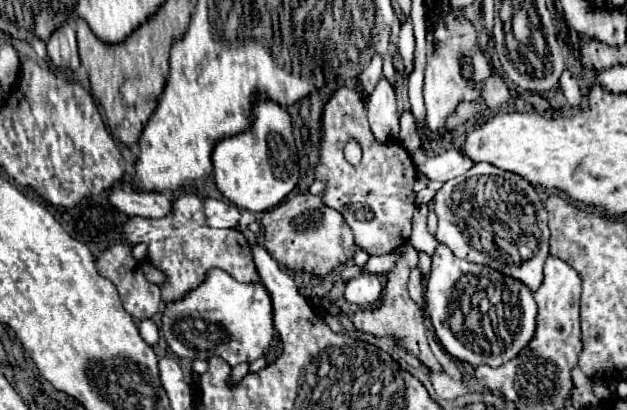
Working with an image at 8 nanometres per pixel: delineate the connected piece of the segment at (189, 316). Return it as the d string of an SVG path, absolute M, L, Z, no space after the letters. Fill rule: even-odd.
M209 269L205 275L205 281L189 289L181 299L171 301L165 305L165 311L161 315L161 331L165 341L169 343L171 351L177 357L189 357L189 359L211 359L213 355L223 357L229 365L239 363L251 363L257 357L263 357L265 351L271 345L273 339L273 313L271 313L271 297L267 289L263 289L261 283L239 283L229 273L221 269Z

